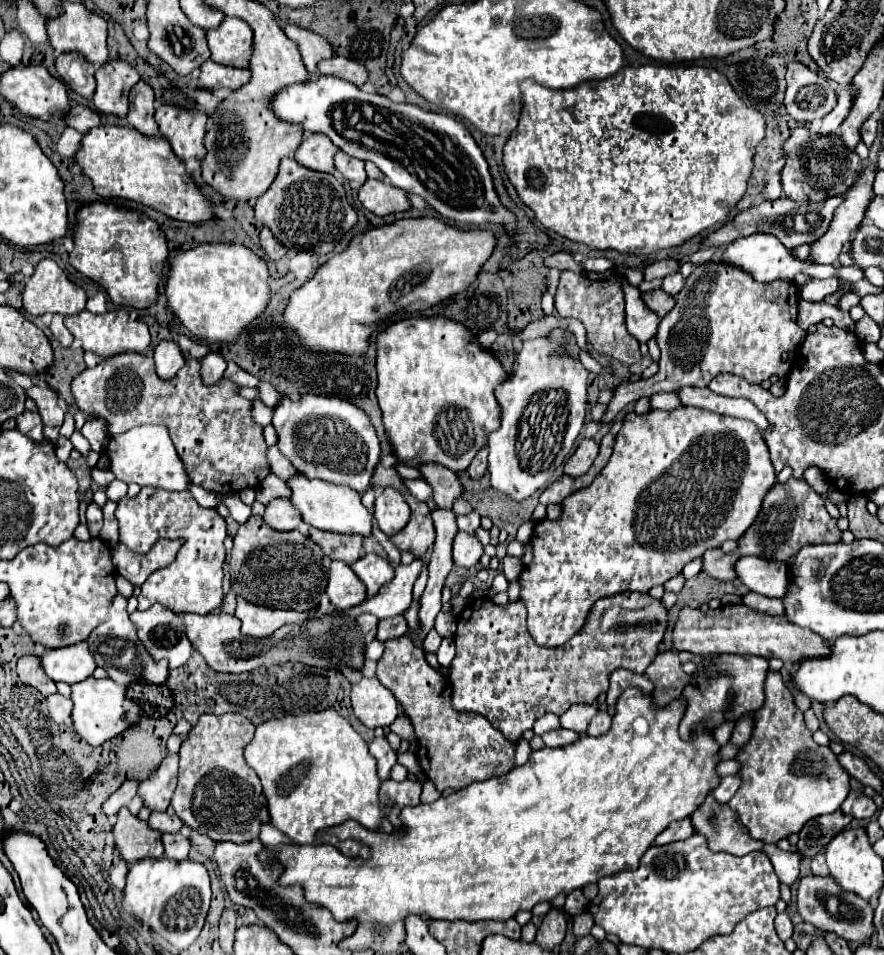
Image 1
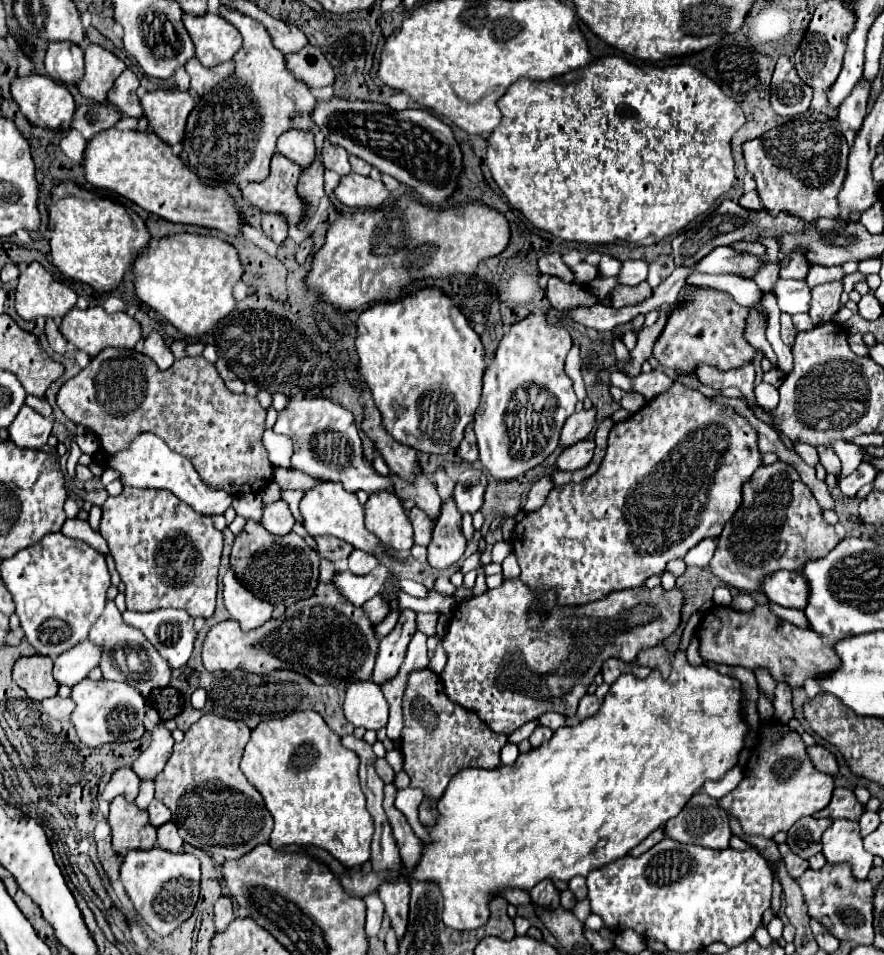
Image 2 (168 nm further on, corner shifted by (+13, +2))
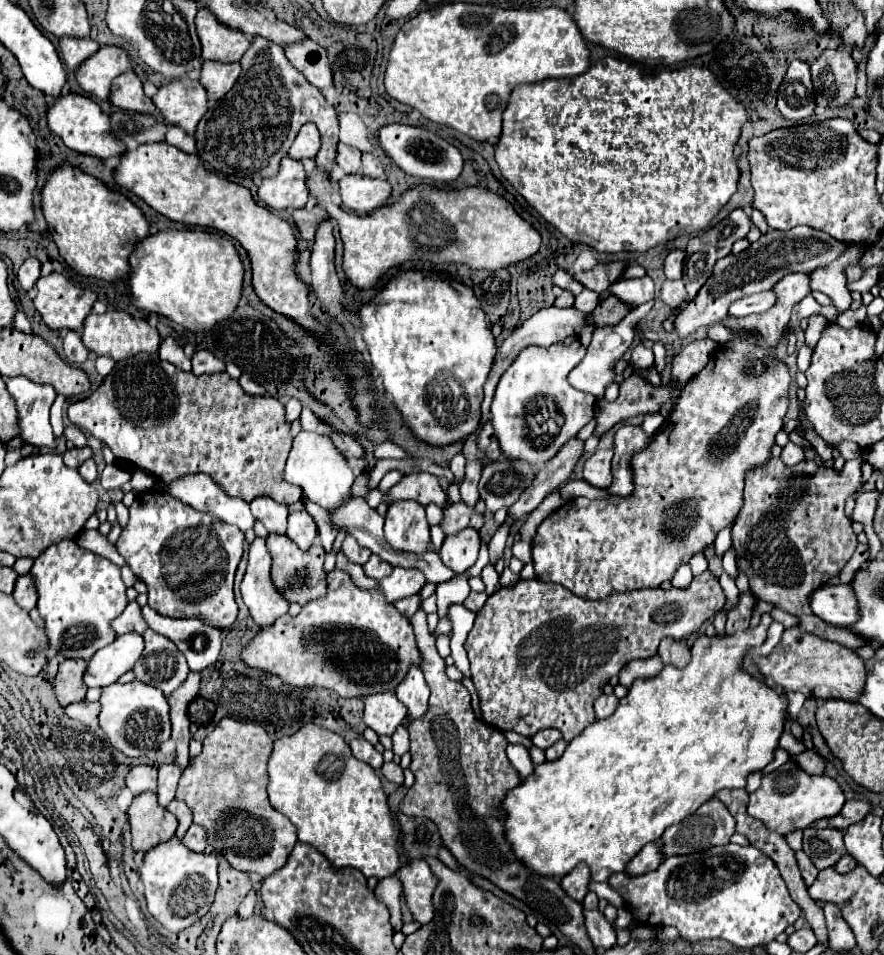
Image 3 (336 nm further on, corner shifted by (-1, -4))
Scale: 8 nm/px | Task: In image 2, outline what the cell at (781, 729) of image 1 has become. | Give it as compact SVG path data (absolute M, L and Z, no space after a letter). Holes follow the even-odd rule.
M767 720L761 722L761 726L763 732L759 734L759 744L745 766L743 780L719 800L719 806L741 824L743 834L773 838L781 830L787 832L799 818L823 810L833 794L833 778L813 768L807 746L795 730L773 740L771 728L777 726L777 722Z

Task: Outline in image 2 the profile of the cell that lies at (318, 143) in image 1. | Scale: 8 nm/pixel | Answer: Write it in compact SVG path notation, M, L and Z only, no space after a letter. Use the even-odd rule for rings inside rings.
M289 130L279 138L277 150L295 164L309 168L309 164L313 164L313 160L317 158L313 136L315 134L309 130Z

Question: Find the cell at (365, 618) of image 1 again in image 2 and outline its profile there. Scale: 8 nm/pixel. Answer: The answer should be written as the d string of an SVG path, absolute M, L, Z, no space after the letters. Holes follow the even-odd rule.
M379 596L367 600L363 604L363 608L365 608L365 616L369 616L369 620L373 620L373 624L379 624L389 614L389 604L385 600L381 600Z

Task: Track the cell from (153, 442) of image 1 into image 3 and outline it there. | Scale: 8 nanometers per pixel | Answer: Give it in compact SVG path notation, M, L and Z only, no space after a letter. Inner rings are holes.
M207 474L183 476L167 484L167 488L169 494L181 502L193 506L199 512L209 512L243 532L255 526L255 516L251 514L249 504L239 498L229 498Z

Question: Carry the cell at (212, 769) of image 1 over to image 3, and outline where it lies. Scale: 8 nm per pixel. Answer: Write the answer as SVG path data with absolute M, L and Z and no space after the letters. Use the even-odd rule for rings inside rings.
M223 718L203 740L203 752L189 760L177 788L177 800L183 800L193 812L193 822L207 830L207 844L215 852L221 852L235 870L257 872L265 878L271 876L273 870L283 868L297 842L295 826L277 812L267 798L267 758L271 756L271 750L273 740L261 726Z

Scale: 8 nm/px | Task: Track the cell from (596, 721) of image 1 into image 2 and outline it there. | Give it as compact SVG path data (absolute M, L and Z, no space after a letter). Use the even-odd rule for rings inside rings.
M587 694L587 696L583 696L581 702L579 702L577 718L579 718L579 720L585 720L585 718L595 716L597 710L599 710L599 706L601 706L601 702L595 698L595 694Z

